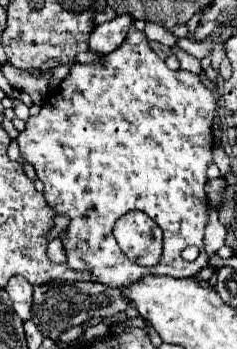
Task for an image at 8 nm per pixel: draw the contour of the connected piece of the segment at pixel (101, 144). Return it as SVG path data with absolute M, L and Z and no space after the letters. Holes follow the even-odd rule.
M131 28L127 40L115 52L107 54L103 62L77 62L71 68L61 86L45 98L41 112L37 116L29 116L25 130L17 136L23 158L33 164L37 178L45 184L43 194L47 204L57 216L69 218L69 224L63 230L63 246L67 266L71 270L85 270L93 274L99 284L125 288L147 276L191 278L207 266L209 256L203 252L203 232L209 222L205 170L213 160L211 124L215 108L215 94L201 82L201 78L181 68L169 70L167 64L151 50L147 36L137 28ZM131 210L145 212L163 230L163 260L155 268L135 266L113 236L115 222ZM187 246L197 246L201 250L197 260L187 262L181 258L181 252ZM73 252L77 254L75 260L81 260L75 268Z

